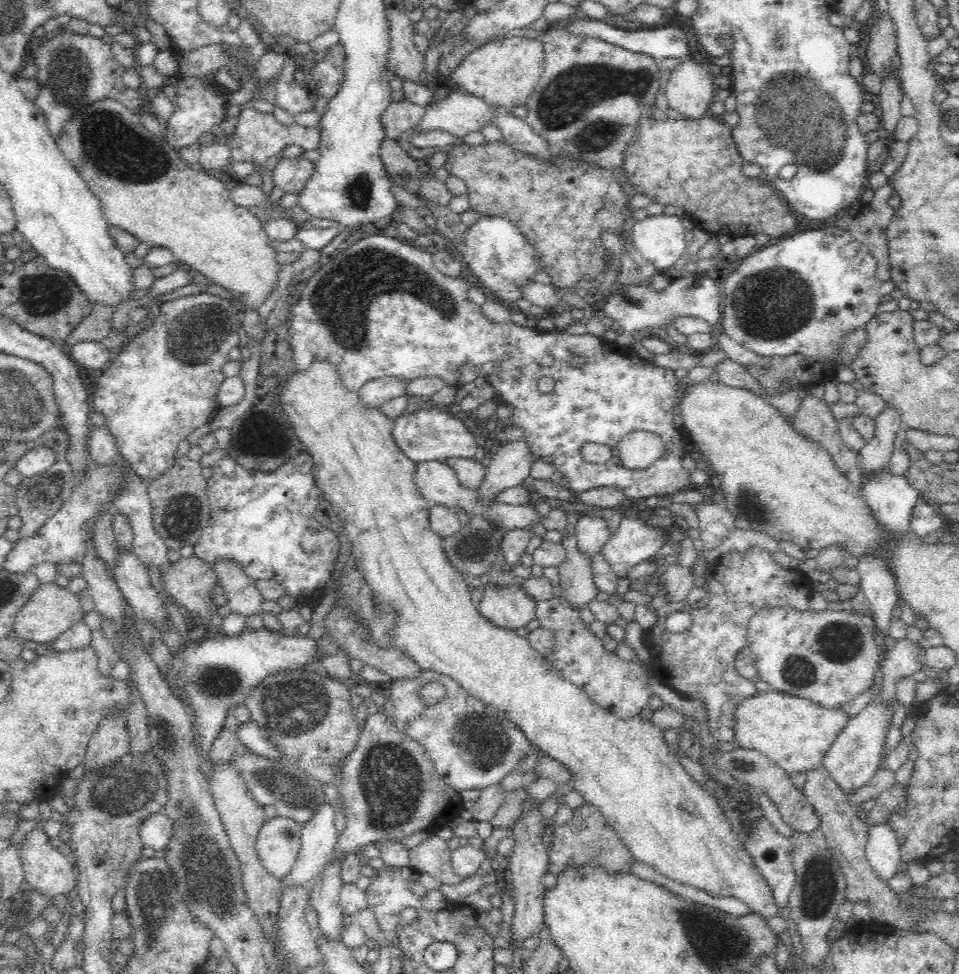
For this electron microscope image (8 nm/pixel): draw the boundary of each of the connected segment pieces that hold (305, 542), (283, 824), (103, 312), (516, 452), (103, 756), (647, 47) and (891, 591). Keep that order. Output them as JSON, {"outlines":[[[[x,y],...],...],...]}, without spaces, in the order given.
{"outlines":[[[[302,452],[294,458],[288,458],[276,472],[256,472],[244,468],[238,460],[226,456],[214,462],[214,474],[208,478],[208,498],[210,498],[210,520],[204,526],[198,542],[194,544],[194,556],[216,572],[220,562],[240,564],[240,568],[254,582],[276,580],[282,584],[284,594],[290,598],[302,598],[314,590],[324,590],[328,584],[328,566],[334,560],[340,542],[336,532],[324,528],[314,520],[316,506],[324,498],[322,490],[316,486],[314,478],[314,460],[308,452]]],[[[280,816],[266,818],[264,828],[260,828],[260,838],[256,840],[256,854],[272,878],[284,880],[292,872],[300,854],[302,828],[304,826],[294,820]]],[[[100,304],[92,306],[92,312],[84,318],[84,322],[70,334],[66,340],[68,346],[80,344],[80,342],[104,342],[112,332],[112,312],[110,308],[104,308]]],[[[526,438],[522,442],[510,442],[508,444],[492,444],[490,456],[486,460],[486,478],[478,486],[478,494],[484,502],[498,500],[498,494],[524,486],[524,480],[532,472],[532,464],[536,462],[534,454],[528,450]]],[[[108,716],[100,722],[98,732],[88,744],[88,756],[84,760],[84,766],[88,766],[88,772],[94,772],[102,766],[112,766],[120,762],[120,758],[128,752],[130,732],[124,716]]],[[[582,18],[582,20],[572,20],[568,30],[572,34],[582,34],[582,36],[588,36],[588,38],[596,38],[596,40],[604,40],[608,44],[614,44],[614,46],[620,46],[624,50],[630,50],[630,52],[640,52],[640,54],[646,54],[646,56],[652,56],[656,62],[662,58],[680,58],[684,60],[688,54],[690,54],[690,48],[688,48],[688,40],[686,40],[686,34],[682,28],[678,26],[670,26],[670,28],[658,28],[658,30],[640,30],[640,32],[626,32],[626,30],[620,30],[618,26],[612,26],[612,22],[598,22],[598,20],[590,20],[590,18]]],[[[868,556],[864,560],[858,560],[858,574],[860,574],[860,588],[862,594],[866,596],[874,624],[880,632],[888,634],[890,632],[890,622],[892,622],[892,610],[898,606],[898,590],[894,576],[888,568],[888,564],[882,558]]]]}

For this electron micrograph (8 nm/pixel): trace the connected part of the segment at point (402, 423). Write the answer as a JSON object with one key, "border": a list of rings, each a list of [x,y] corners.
{"border":[[[436,408],[434,410],[418,410],[418,412],[412,412],[412,414],[398,418],[394,422],[392,434],[394,434],[400,450],[408,458],[412,458],[416,464],[430,462],[430,460],[444,462],[446,458],[468,458],[468,460],[472,460],[474,454],[476,454],[476,448],[480,444],[480,440],[474,440],[470,430],[466,430],[466,426],[456,416],[450,416],[448,412],[440,412]]]}

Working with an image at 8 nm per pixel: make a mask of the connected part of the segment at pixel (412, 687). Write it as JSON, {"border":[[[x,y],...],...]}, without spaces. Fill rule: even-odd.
{"border":[[[422,672],[416,678],[392,680],[386,688],[386,696],[394,702],[394,712],[390,716],[394,726],[428,750],[436,774],[440,774],[440,778],[444,778],[444,782],[448,782],[458,794],[466,790],[482,792],[498,786],[532,754],[532,742],[528,742],[518,726],[506,720],[502,710],[470,696],[470,692],[466,692],[466,688],[452,676]],[[428,682],[442,682],[446,688],[446,698],[434,706],[424,706],[420,698],[420,690]]]}

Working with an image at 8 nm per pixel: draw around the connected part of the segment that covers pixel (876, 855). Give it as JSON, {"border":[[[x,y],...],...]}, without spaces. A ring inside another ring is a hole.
{"border":[[[882,822],[870,828],[866,858],[874,868],[874,872],[880,876],[880,880],[884,880],[884,884],[890,884],[902,862],[900,842],[890,822]]]}

